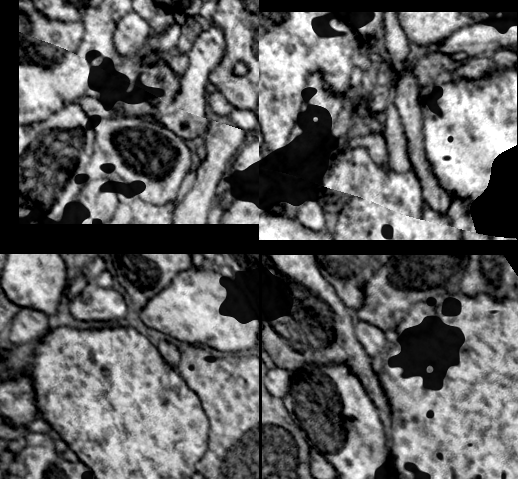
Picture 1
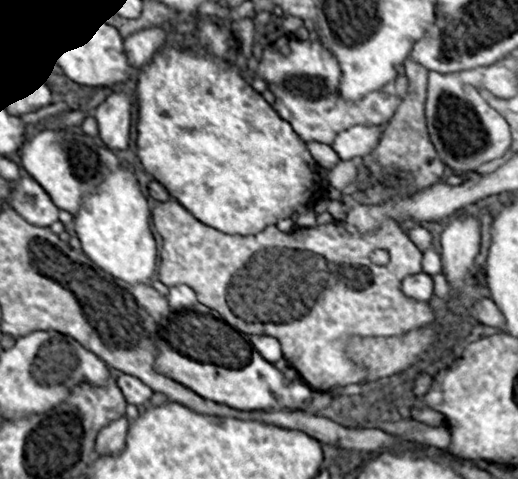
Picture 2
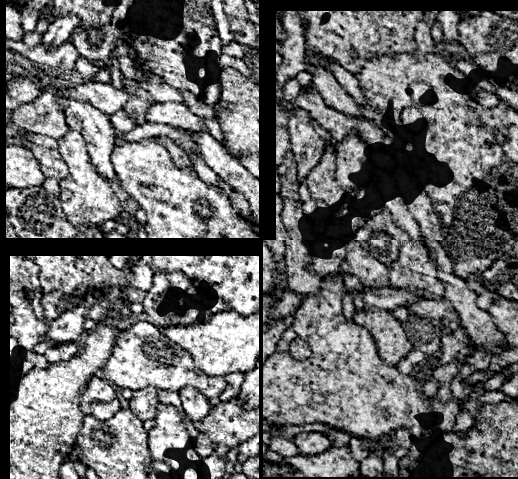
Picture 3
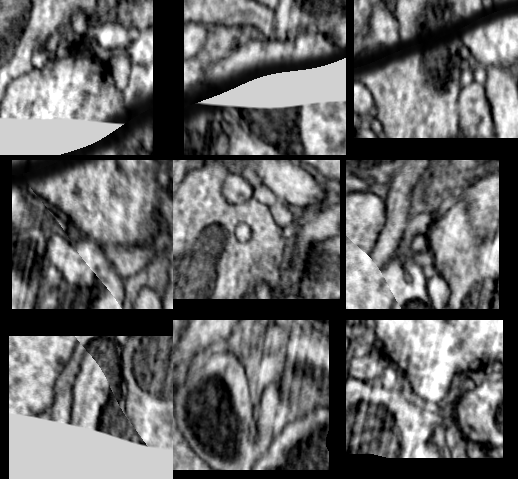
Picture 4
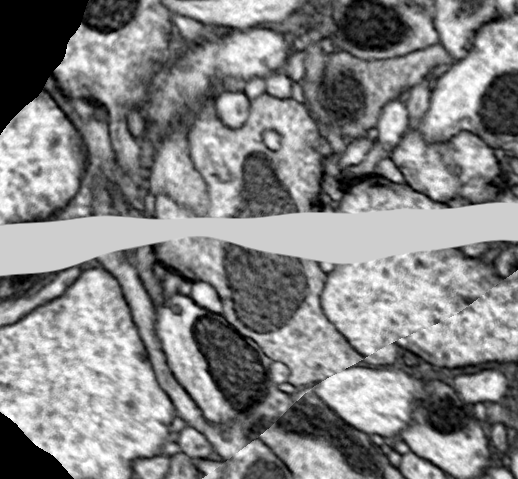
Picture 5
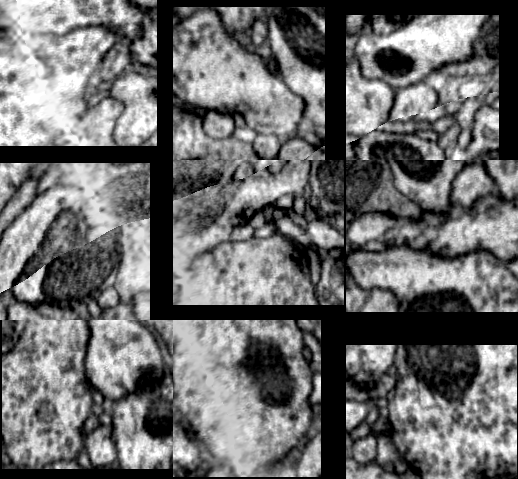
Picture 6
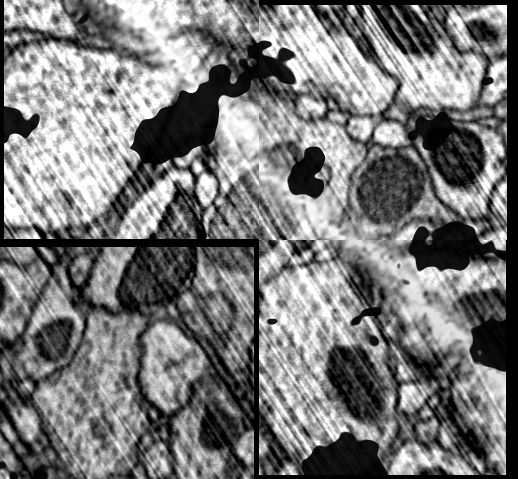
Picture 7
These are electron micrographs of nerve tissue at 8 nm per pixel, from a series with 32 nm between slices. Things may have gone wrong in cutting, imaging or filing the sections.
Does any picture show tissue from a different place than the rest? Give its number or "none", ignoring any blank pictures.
3

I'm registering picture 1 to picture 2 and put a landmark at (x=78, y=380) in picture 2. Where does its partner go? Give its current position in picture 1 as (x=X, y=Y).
(x=364, y=282)

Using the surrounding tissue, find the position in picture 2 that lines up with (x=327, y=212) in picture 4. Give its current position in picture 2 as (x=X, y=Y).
(x=455, y=205)

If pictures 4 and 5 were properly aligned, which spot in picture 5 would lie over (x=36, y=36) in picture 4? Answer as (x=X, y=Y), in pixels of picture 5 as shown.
(x=309, y=204)

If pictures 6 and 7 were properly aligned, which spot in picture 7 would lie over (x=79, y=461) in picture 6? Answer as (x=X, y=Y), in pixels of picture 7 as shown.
(x=136, y=478)

